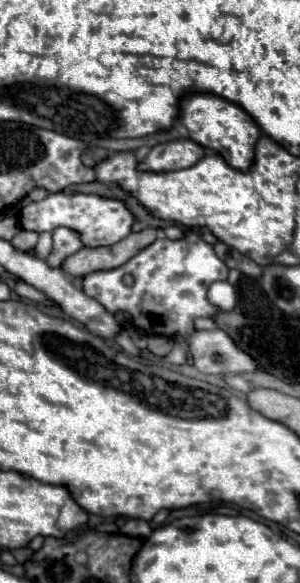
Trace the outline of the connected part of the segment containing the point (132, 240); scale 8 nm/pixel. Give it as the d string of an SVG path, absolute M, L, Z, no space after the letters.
M149 228L143 232L131 232L121 242L107 248L81 248L63 260L61 268L69 276L85 276L97 270L113 270L123 266L129 258L133 258L139 250L153 244L157 238L157 230Z

